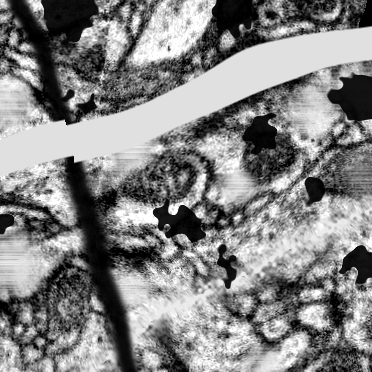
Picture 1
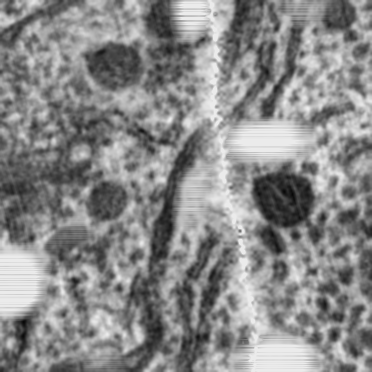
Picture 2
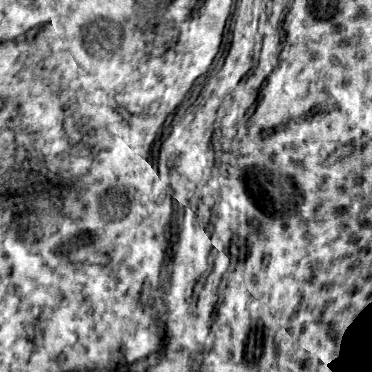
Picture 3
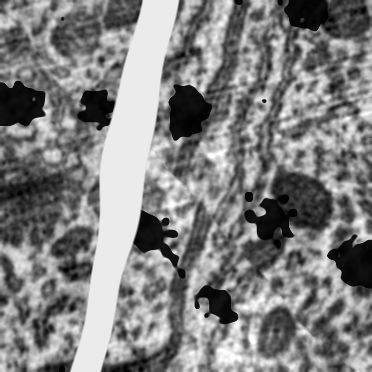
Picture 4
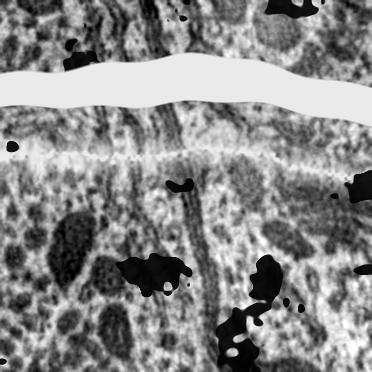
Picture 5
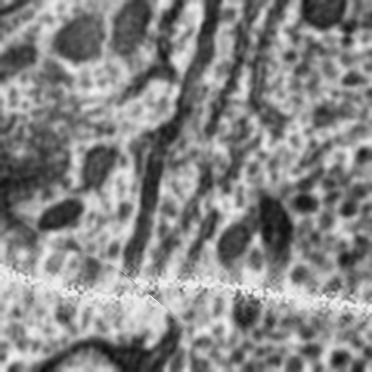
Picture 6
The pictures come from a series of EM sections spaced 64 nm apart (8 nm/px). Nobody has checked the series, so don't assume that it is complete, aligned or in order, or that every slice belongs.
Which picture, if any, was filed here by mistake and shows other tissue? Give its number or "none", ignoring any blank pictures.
1

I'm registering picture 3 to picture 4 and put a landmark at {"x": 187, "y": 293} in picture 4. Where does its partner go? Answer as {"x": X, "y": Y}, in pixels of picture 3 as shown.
{"x": 174, "y": 294}

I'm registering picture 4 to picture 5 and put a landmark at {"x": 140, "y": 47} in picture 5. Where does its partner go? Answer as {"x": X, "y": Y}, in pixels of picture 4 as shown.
{"x": 244, "y": 64}

